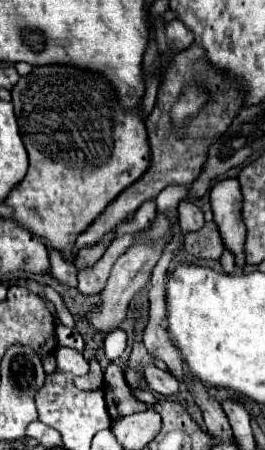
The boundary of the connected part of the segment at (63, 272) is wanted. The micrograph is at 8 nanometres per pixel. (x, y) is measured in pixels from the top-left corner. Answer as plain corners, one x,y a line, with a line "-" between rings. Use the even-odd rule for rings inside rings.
48,246
50,252
50,276
56,278
60,284
64,286
76,286
76,268
74,262
64,258
64,254
60,250
54,250

